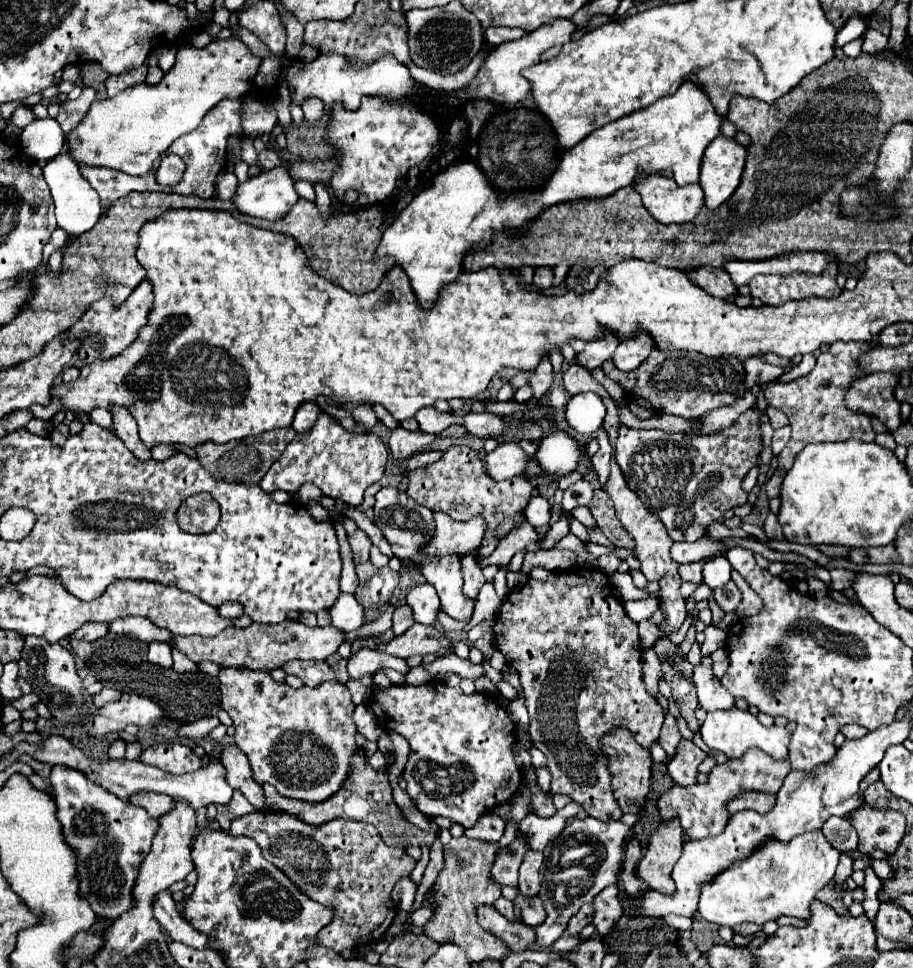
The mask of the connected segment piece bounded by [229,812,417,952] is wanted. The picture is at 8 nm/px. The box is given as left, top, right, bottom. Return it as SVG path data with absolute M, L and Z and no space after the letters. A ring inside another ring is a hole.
M251 812L245 816L239 816L231 822L231 834L239 836L249 836L253 838L259 848L263 850L263 856L273 862L279 870L287 874L295 886L303 894L307 894L311 900L333 908L333 920L325 928L319 930L315 942L319 946L331 948L335 952L343 950L353 950L361 944L373 942L377 936L385 934L385 930L391 926L397 906L393 904L389 892L393 890L395 882L403 876L409 876L411 870L415 868L415 860L403 850L403 848L391 848L383 842L379 836L379 830L371 824L365 822L347 822L347 820L331 820L325 822L323 826L307 826L307 822L299 822L293 814L283 814L283 812L271 812L271 814L261 814L261 812Z

